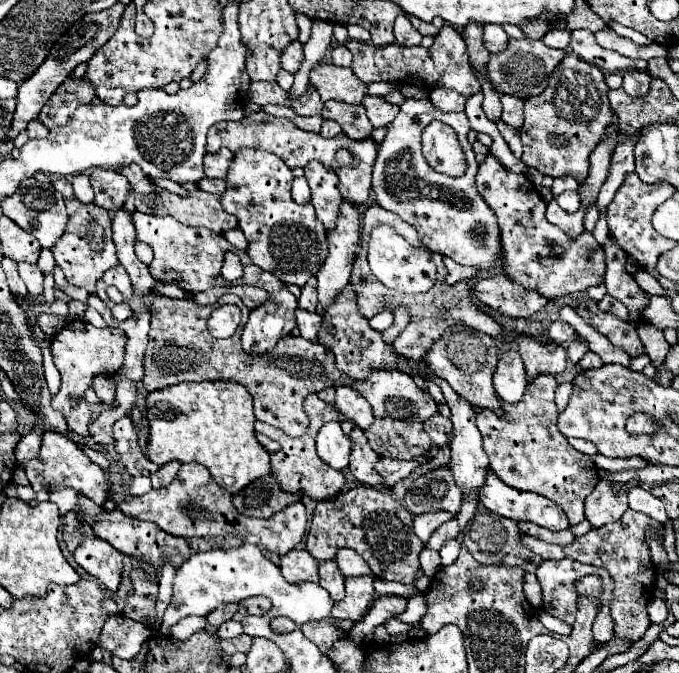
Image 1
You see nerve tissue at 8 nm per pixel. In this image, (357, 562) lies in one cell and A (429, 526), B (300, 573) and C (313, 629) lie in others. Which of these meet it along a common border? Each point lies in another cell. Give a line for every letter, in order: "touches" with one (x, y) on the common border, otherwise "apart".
A: apart
B: apart
C: apart

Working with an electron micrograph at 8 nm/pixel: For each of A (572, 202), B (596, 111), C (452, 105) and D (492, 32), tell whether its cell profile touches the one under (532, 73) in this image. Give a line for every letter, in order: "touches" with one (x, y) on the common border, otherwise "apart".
A: apart
B: touches (548, 78)
C: apart
D: touches (501, 51)

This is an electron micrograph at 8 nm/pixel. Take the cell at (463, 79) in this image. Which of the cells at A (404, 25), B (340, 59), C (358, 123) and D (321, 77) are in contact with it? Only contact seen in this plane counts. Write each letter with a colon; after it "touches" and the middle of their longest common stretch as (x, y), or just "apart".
A: touches (407, 46)
B: touches (350, 53)
C: apart
D: touches (356, 76)

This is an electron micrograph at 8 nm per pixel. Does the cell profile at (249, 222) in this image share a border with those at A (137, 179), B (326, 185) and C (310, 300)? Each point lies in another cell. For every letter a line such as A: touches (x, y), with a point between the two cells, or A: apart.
A: touches (228, 212)
B: touches (318, 217)
C: touches (308, 280)

